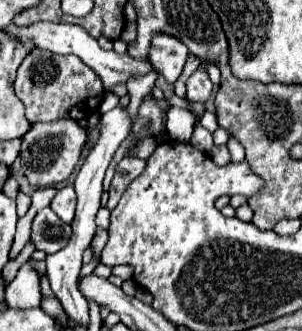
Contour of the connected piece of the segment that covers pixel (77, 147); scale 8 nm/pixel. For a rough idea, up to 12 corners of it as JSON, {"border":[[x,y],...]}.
{"border":[[56,119],[32,125],[20,151],[30,185],[66,181],[86,129]]}

